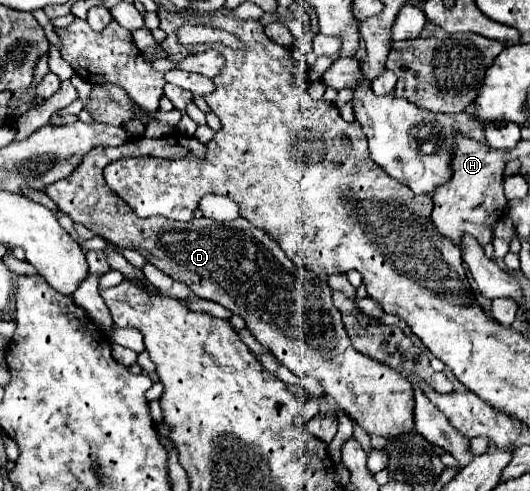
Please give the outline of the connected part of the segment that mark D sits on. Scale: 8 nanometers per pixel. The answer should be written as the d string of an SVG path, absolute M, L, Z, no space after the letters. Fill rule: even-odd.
M170 134L168 138L158 138L158 140L134 138L134 140L128 140L128 144L122 144L122 146L118 146L118 148L110 148L110 146L98 148L98 150L92 150L92 152L88 152L88 154L84 156L82 164L78 166L72 175L67 179L59 180L52 185L46 186L44 192L46 192L46 196L48 196L50 200L54 200L54 204L58 206L58 212L68 214L74 222L84 224L86 228L94 230L94 234L98 234L98 236L110 240L110 242L116 244L116 246L130 248L130 250L138 250L144 258L148 258L150 264L154 264L156 268L160 268L160 270L166 272L168 276L172 276L174 280L184 282L196 296L200 296L200 298L204 298L204 300L218 302L218 304L222 304L224 308L228 308L232 314L238 314L238 316L246 322L246 328L254 334L254 338L256 338L262 346L266 346L266 348L280 360L280 364L284 364L286 368L290 368L290 370L292 370L296 376L300 376L300 378L304 378L304 376L318 378L320 384L322 384L322 388L324 388L324 392L326 392L326 396L330 396L330 398L340 406L340 410L348 412L348 416L350 416L356 424L360 424L360 426L366 430L366 434L370 434L370 436L382 436L382 438L396 438L396 436L400 436L402 432L412 430L412 406L414 406L414 400L412 400L412 384L410 384L402 374L398 374L396 370L392 370L390 366L386 366L386 364L382 364L382 362L374 362L372 358L368 358L368 356L364 356L364 354L360 354L358 350L352 348L350 338L348 338L348 334L346 334L346 330L344 330L344 326L342 326L342 318L340 318L338 310L336 310L334 304L332 304L332 290L330 290L330 286L328 286L328 282L326 282L324 278L316 278L316 276L312 276L310 272L306 272L306 270L294 266L294 262L290 262L290 258L282 252L282 248L280 248L266 232L258 230L256 226L252 226L252 224L250 224L248 220L244 220L244 218L240 218L240 220L230 220L230 222L218 222L218 220L190 220L190 222L178 222L178 220L170 220L170 218L162 218L162 216L138 218L138 216L130 210L130 206L126 206L126 202L122 202L122 198L118 198L118 196L106 186L104 176L102 176L102 170L106 168L106 164L110 164L110 162L114 162L114 160L120 160L120 158L128 158L128 156L142 156L142 152L154 152L154 156L158 156L158 158L184 158L186 154L194 154L194 156L200 156L200 158L202 158L202 156L206 154L206 146L204 146L202 142L198 142L196 138L188 138L188 136L182 136L182 134Z

